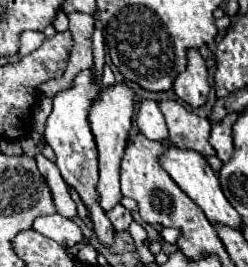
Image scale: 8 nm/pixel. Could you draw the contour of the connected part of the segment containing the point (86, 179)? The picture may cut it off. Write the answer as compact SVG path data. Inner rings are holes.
M85 69L85 71L79 71L77 77L73 79L71 87L65 89L65 91L59 91L55 97L53 97L53 109L45 121L45 141L51 145L51 149L55 151L55 157L57 157L57 167L61 171L61 177L79 193L81 201L85 203L85 207L89 207L91 211L91 217L93 217L93 231L95 231L95 237L105 245L105 247L113 247L113 237L115 237L115 231L107 219L107 215L103 213L103 209L99 207L97 203L97 179L99 179L99 173L97 173L97 147L95 147L95 139L93 139L93 133L91 133L91 127L89 127L89 109L93 105L93 101L97 99L101 91L101 85L97 83L95 75L93 75L93 69Z

